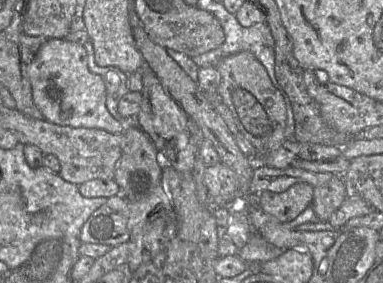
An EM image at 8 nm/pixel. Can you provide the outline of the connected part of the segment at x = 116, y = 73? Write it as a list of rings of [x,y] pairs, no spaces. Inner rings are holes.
[[[92,42],[84,46],[88,55],[88,66],[91,72],[102,77],[106,87],[106,106],[109,113],[126,128],[136,125],[135,119],[126,119],[118,112],[120,99],[128,93],[128,74],[117,67],[100,67],[95,62]]]

